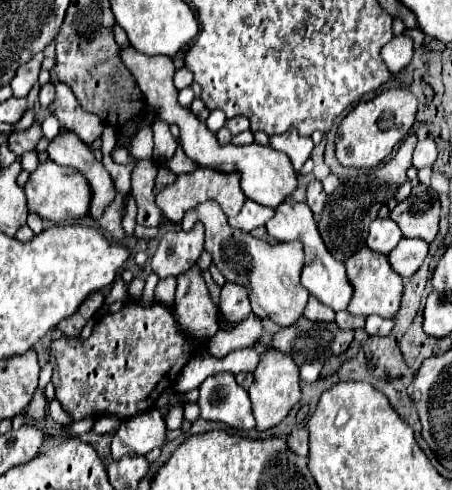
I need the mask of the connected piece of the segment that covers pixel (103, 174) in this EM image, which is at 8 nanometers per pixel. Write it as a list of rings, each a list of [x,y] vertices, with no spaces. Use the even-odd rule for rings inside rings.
[[[59,132],[47,146],[47,154],[53,162],[61,166],[73,166],[77,168],[91,186],[91,204],[89,204],[89,216],[101,218],[103,210],[113,202],[115,198],[115,186],[105,170],[105,166],[93,156],[91,148],[83,144],[73,132]]]

